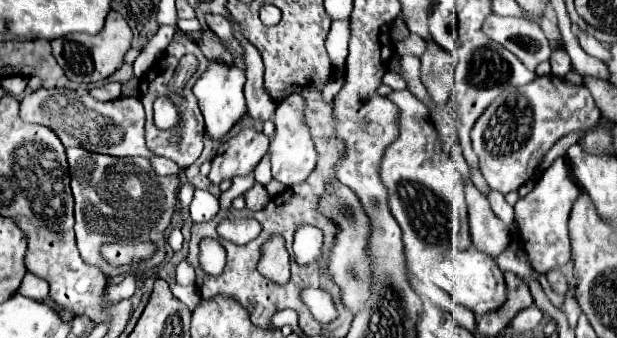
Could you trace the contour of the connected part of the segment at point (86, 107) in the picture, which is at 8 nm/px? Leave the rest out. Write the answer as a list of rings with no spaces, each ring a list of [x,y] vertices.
[[[40,88],[24,96],[20,104],[20,118],[24,122],[34,122],[48,126],[62,144],[80,146],[96,154],[110,156],[142,156],[147,158],[155,173],[159,176],[178,174],[180,168],[168,158],[156,156],[146,148],[144,142],[144,108],[138,98],[116,98],[112,102],[94,100],[88,90],[46,90]]]

